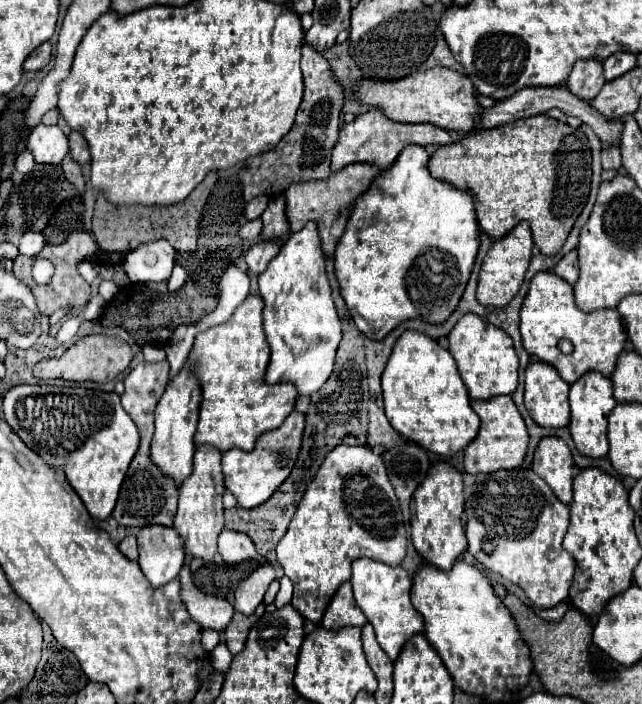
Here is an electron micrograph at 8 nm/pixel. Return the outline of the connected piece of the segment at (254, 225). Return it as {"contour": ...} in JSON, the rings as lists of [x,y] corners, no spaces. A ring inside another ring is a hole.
{"contour":[[[261,219],[247,221],[247,223],[241,227],[239,235],[241,235],[241,239],[247,239],[247,241],[257,241],[257,239],[259,239],[259,233],[261,233],[261,227],[263,227]]]}

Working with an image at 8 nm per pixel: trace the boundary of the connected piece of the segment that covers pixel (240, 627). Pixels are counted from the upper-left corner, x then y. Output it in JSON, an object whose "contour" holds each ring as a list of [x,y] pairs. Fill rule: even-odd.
{"contour":[[[261,603],[259,609],[253,615],[241,615],[241,613],[235,611],[231,623],[225,629],[225,643],[227,643],[227,647],[231,649],[233,655],[237,655],[245,647],[245,639],[249,635],[249,629],[255,625],[255,621],[259,619],[263,609],[265,609],[265,603]]]}

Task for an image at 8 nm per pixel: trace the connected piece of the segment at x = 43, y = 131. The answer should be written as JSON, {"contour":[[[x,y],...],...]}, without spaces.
{"contour":[[[39,123],[29,135],[27,149],[33,153],[37,163],[59,165],[69,151],[67,135],[57,125],[49,127],[49,125]]]}

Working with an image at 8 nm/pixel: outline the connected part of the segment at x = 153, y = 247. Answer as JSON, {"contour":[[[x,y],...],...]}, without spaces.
{"contour":[[[151,241],[127,253],[123,269],[133,283],[167,281],[175,265],[175,249],[167,241]]]}

